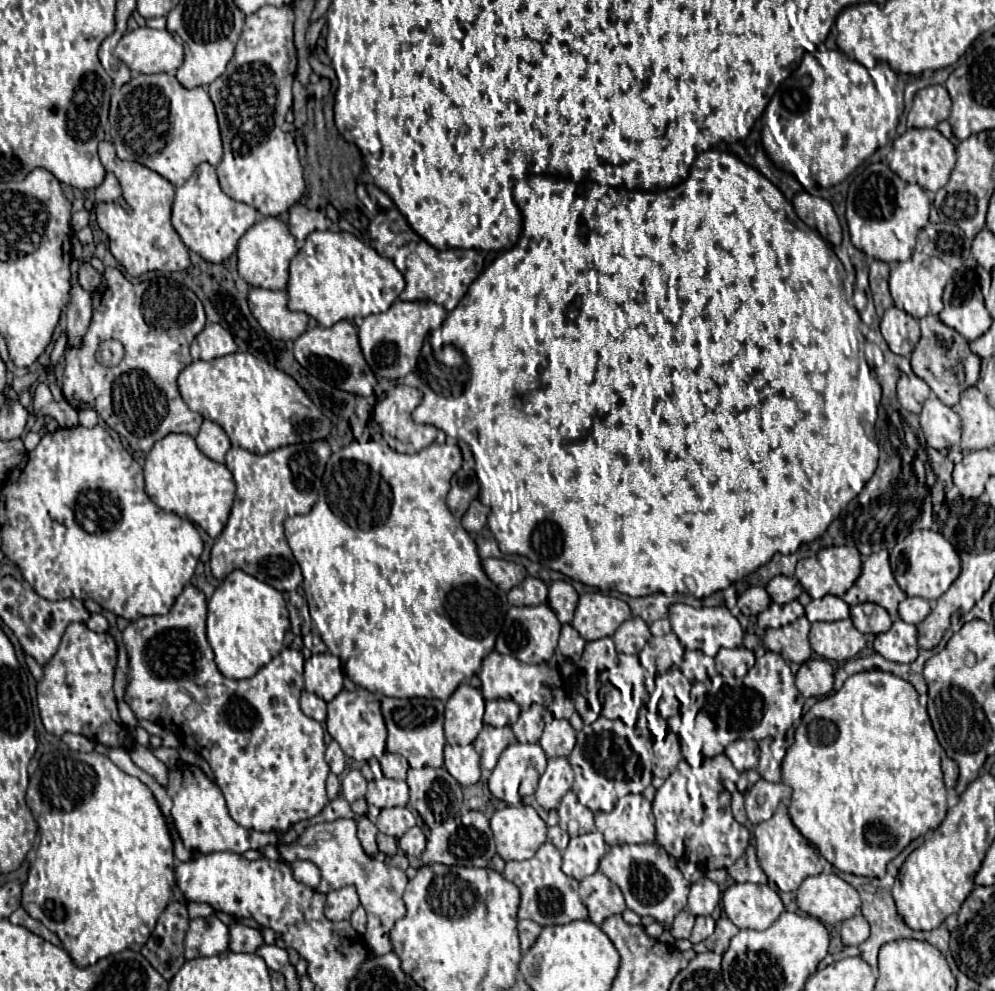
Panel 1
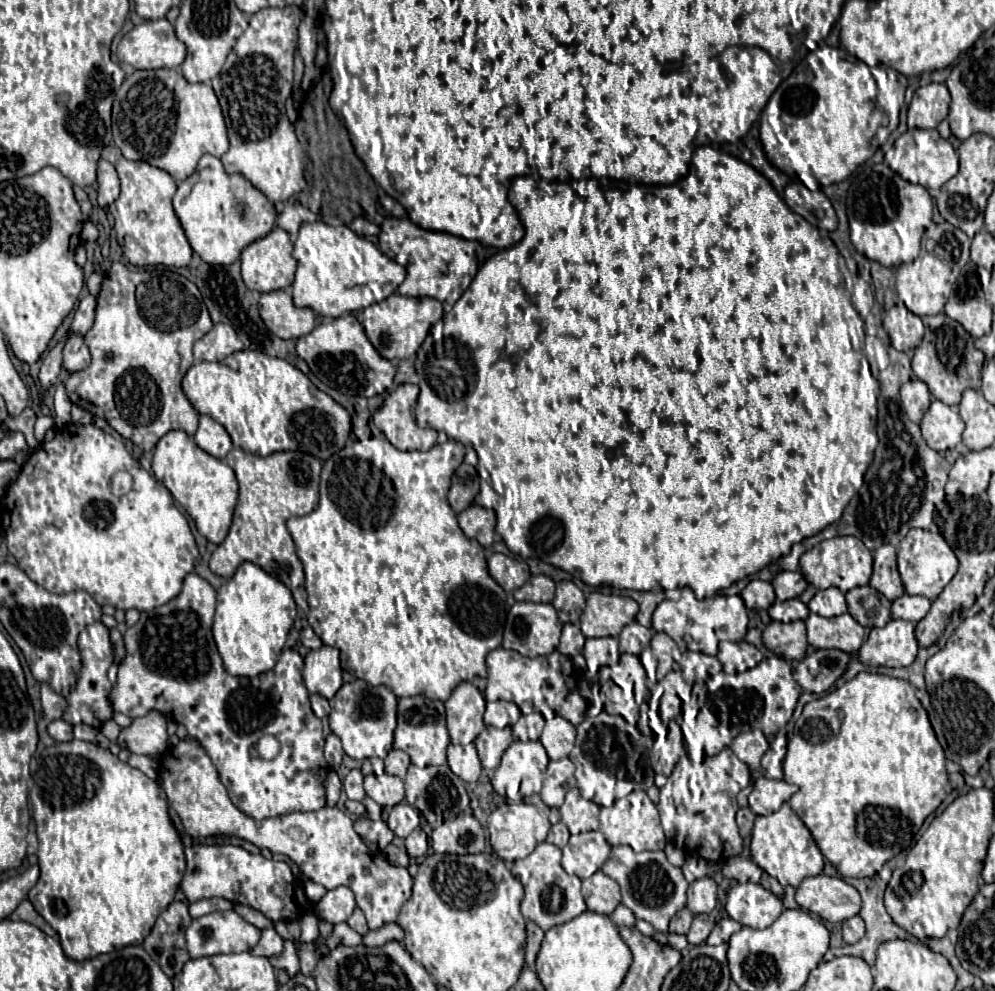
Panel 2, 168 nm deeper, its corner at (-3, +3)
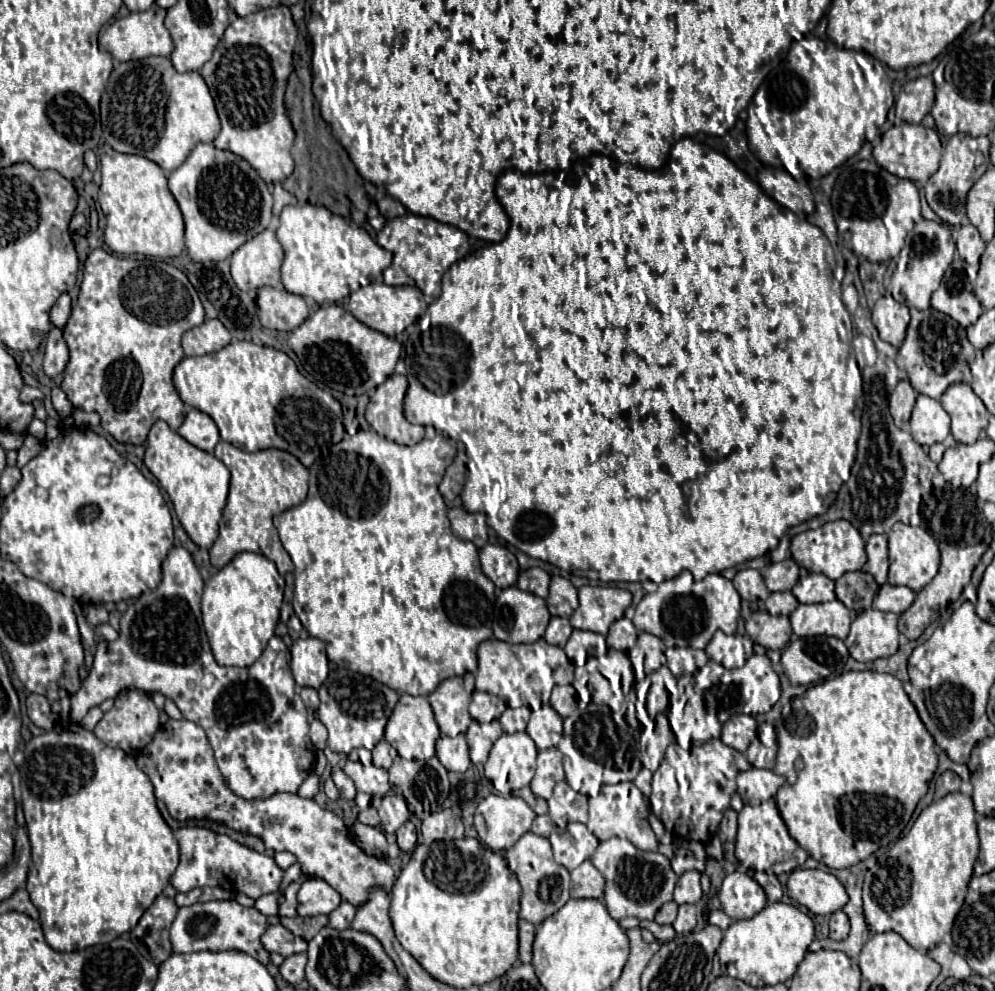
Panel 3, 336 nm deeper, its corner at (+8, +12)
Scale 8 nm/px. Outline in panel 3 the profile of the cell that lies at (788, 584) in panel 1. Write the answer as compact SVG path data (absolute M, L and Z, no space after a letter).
M794 559L772 563L764 575L766 587L770 591L790 591L798 581L798 565Z

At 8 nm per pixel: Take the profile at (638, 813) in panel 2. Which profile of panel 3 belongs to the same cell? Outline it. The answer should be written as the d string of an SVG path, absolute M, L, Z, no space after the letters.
M634 783L604 785L604 789L600 789L600 795L588 801L588 813L590 813L590 819L586 825L588 829L592 829L592 833L596 833L600 841L616 835L620 839L628 839L638 849L644 849L644 851L658 849L658 839L648 823L648 811L644 805L644 797Z

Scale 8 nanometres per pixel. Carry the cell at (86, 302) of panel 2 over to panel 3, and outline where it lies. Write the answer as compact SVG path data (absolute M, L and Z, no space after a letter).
M62 293L50 311L50 319L54 327L64 327L68 317L70 317L70 295Z

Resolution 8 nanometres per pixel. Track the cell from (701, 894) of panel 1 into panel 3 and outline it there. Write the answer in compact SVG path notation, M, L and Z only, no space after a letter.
M686 871L680 875L676 889L674 889L674 901L678 905L682 903L698 903L702 899L702 889L700 889L700 873L698 871Z

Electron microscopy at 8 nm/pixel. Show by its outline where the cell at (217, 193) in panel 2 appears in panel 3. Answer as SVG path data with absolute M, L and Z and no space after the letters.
M198 143L188 159L168 175L168 187L176 197L186 221L186 249L194 261L224 261L248 239L272 225L272 195L264 179L248 161L232 151L216 149L212 143Z

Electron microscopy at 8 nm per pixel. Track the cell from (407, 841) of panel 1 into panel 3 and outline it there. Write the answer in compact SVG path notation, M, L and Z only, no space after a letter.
M406 821L406 823L396 831L396 837L398 837L398 847L400 847L402 851L406 851L406 853L414 851L414 847L416 847L416 827L414 827L414 823Z

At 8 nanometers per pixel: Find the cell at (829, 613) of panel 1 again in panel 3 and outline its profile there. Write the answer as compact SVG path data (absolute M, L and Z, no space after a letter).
M810 573L806 577L802 577L792 593L796 595L796 599L800 603L824 603L824 601L834 601L836 593L834 593L834 581L828 579L822 573Z

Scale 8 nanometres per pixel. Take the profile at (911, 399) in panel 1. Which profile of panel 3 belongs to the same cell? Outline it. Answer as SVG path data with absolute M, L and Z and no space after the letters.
M900 381L890 397L890 413L894 417L896 427L900 429L908 429L908 421L910 421L910 413L914 407L918 393L912 389L912 385L908 381Z

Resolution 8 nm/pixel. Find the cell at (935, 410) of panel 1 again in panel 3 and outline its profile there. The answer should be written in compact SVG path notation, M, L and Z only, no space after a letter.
M918 395L910 419L910 433L924 447L942 443L950 435L950 417L936 399Z

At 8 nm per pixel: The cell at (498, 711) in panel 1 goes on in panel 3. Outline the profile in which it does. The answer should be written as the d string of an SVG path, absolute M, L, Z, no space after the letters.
M474 691L474 699L470 705L470 717L478 723L488 723L488 721L498 719L506 708L506 704L494 695Z

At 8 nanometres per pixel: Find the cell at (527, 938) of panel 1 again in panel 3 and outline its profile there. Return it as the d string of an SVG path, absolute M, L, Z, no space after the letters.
M520 921L520 961L530 963L532 961L532 943L534 943L536 927L528 921Z

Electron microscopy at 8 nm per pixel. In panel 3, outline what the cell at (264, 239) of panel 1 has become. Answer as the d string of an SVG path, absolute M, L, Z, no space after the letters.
M266 229L246 241L230 259L232 279L244 291L258 287L276 287L280 289L280 265L284 259L284 251L276 233Z

